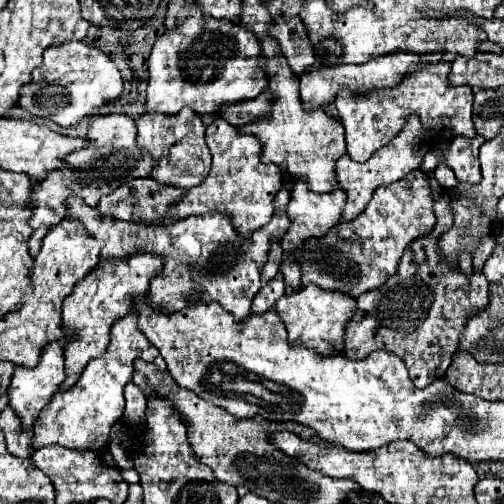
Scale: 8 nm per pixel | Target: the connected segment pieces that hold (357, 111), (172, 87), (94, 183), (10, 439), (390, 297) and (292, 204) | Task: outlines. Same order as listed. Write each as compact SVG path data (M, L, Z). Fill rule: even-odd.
M450 62L418 64L414 72L406 74L406 78L402 78L402 82L398 82L392 88L376 88L368 92L352 92L348 88L342 88L334 102L346 130L348 156L356 162L366 162L378 148L386 146L398 134L404 118L410 112L416 112L426 128L448 128L454 136L474 136L476 130L472 124L472 88L450 88L446 84L450 66Z
M196 4L190 10L182 10L178 18L180 18L178 30L160 36L148 58L150 80L148 80L148 96L144 104L146 112L162 112L174 116L182 108L190 108L200 116L212 116L224 106L230 106L240 100L256 98L262 90L266 90L266 78L262 78L262 70L258 70L258 64L254 62L254 58L258 58L258 38L254 38L250 30L230 20L216 20L208 14L204 16Z
M106 114L90 122L88 134L92 144L80 152L70 154L70 166L74 170L54 170L46 180L38 182L32 192L32 218L30 226L54 226L64 220L64 202L70 194L78 194L88 206L96 206L102 194L116 190L122 182L134 178L146 178L152 170L152 158L136 146L136 124L126 114Z
M6 430L4 432L6 436L6 446L10 450L10 454L14 456L20 456L20 458L30 458L34 448L32 448L32 430Z
M426 172L426 176L430 182L432 200L434 200L434 216L436 216L436 224L432 228L434 234L430 232L426 236L420 236L406 246L404 254L400 258L400 264L398 264L398 272L394 274L394 278L390 278L390 282L386 282L386 286L380 286L378 290L370 290L356 298L358 308L346 326L346 338L344 338L344 354L352 360L362 360L374 350L388 350L388 352L394 352L396 356L400 356L410 372L410 378L414 380L414 384L418 388L424 388L430 382L434 382L436 378L442 378L446 374L450 360L452 360L454 352L458 350L458 346L454 346L454 342L464 332L468 318L474 312L480 312L488 306L488 282L486 282L484 274L474 274L470 280L466 280L464 274L460 272L460 268L446 270L446 266L442 266L442 262L438 262L436 240L438 240L438 234L442 234L442 230L446 230L446 226L450 226L450 204L448 204L446 190L438 184L434 174Z
M298 178L294 182L294 190L292 190L292 198L288 202L288 214L292 218L292 224L286 232L286 236L282 238L280 246L284 248L284 254L290 254L290 250L294 250L294 246L302 246L302 242L310 236L324 236L330 232L330 228L334 228L340 218L342 218L342 210L344 210L344 204L346 204L346 192L342 192L342 188L336 184L334 190L326 192L326 194L316 194L308 188L308 184ZM286 240L290 244L286 244Z

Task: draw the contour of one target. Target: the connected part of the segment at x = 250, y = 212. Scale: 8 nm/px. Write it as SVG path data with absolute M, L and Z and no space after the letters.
M216 118L206 128L206 144L212 152L212 170L202 180L202 184L190 188L182 202L166 214L164 222L172 218L184 218L192 214L224 212L232 216L234 228L242 236L250 236L254 230L270 222L274 214L274 196L282 188L280 168L274 164L264 164L260 160L260 142L252 134L240 134L224 118Z

